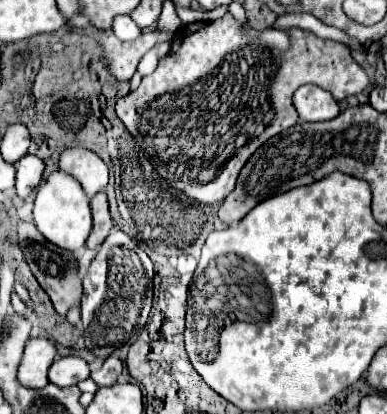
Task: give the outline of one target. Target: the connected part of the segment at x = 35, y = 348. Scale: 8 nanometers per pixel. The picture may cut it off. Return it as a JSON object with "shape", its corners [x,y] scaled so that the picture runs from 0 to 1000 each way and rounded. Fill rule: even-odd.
{"shape":[[[116,814],[75,819],[44,891],[44,920],[59,935],[80,935],[80,940],[116,935],[127,925],[121,896],[142,867],[147,867],[147,843],[137,824]]]}

